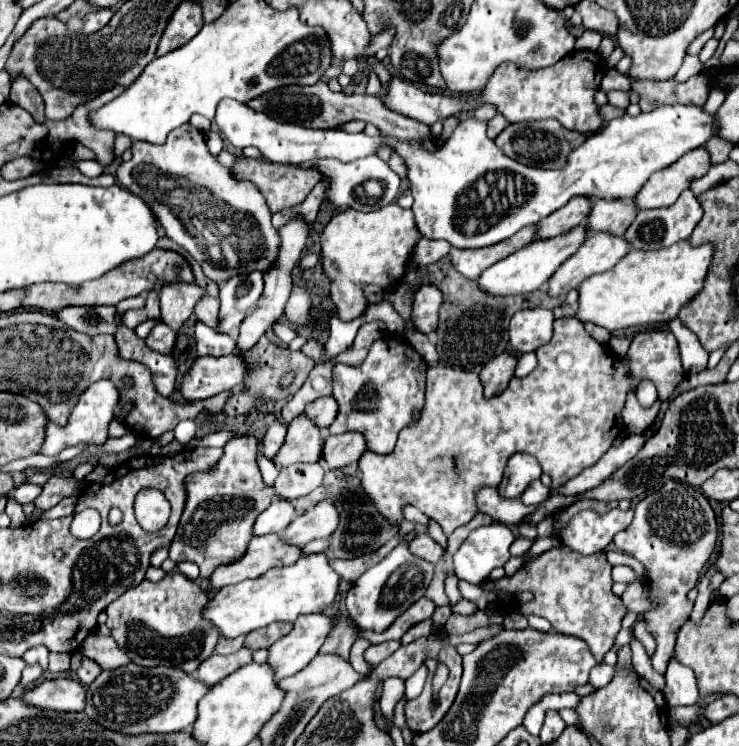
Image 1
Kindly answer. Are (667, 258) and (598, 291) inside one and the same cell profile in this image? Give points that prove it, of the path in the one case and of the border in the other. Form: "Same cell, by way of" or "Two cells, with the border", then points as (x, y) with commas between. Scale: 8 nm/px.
Same cell, by way of (631, 279)

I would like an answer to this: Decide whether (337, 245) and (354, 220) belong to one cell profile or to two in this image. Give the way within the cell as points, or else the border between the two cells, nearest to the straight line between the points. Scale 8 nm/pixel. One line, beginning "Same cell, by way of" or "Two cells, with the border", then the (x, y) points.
Same cell, by way of (346, 232)

